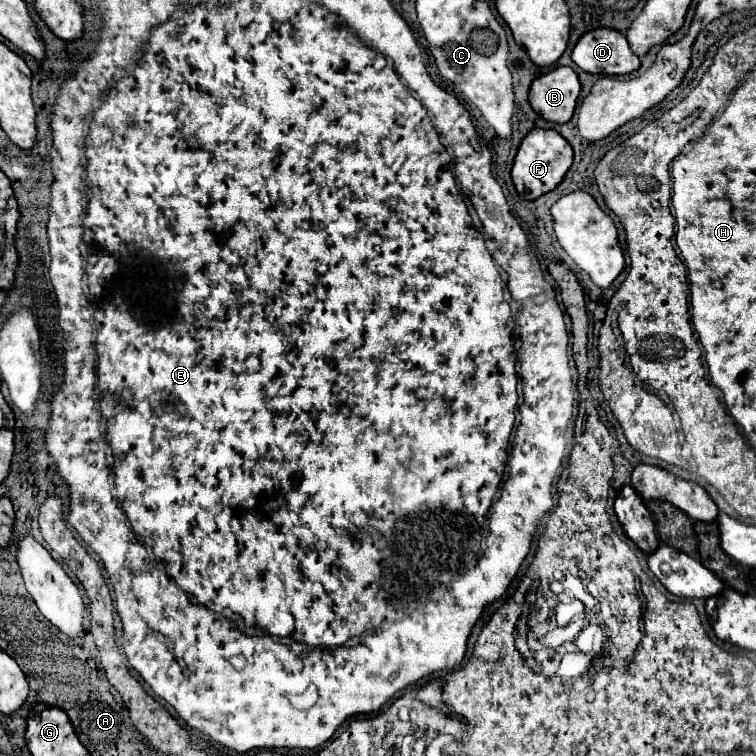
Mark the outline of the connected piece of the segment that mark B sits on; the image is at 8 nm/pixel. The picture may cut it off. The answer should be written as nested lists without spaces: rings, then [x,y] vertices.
[[[553,68],[531,82],[529,104],[549,122],[569,122],[577,106],[581,84],[571,68]]]

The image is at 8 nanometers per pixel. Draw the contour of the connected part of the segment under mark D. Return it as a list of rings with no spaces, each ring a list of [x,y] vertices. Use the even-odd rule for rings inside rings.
[[[597,28],[591,30],[587,34],[583,34],[577,42],[577,46],[571,52],[571,60],[589,74],[605,74],[605,76],[619,76],[619,74],[629,74],[635,72],[639,68],[639,58],[637,54],[633,54],[633,50],[629,48],[627,38],[611,28]]]

